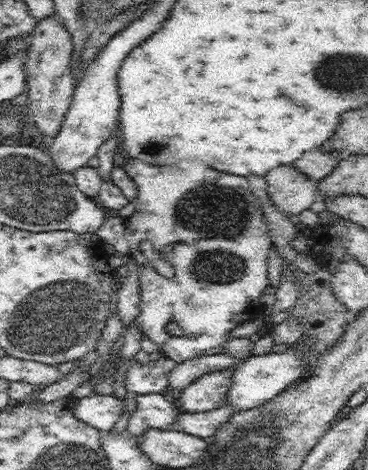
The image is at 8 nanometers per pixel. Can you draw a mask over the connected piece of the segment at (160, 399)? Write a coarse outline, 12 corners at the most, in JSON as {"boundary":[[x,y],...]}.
{"boundary":[[161,393],[135,394],[127,432],[164,430],[180,411]]}

